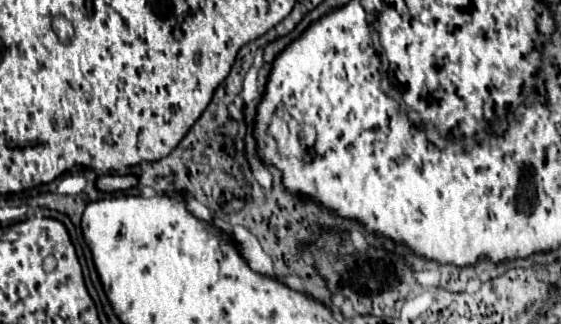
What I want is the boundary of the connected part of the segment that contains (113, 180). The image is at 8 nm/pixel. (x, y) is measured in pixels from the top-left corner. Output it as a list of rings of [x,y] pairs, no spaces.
[[[100,175],[96,185],[102,191],[108,193],[116,193],[116,191],[128,191],[132,187],[136,187],[138,177],[136,175]]]

